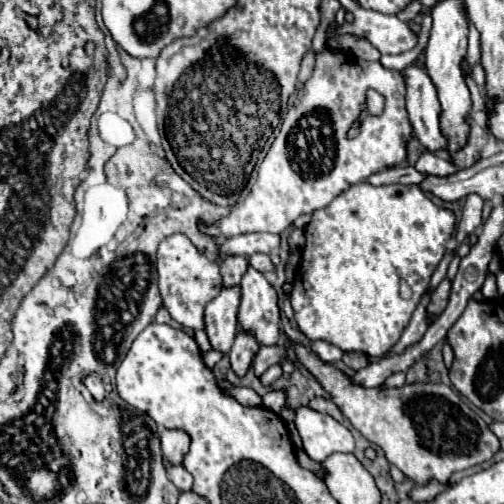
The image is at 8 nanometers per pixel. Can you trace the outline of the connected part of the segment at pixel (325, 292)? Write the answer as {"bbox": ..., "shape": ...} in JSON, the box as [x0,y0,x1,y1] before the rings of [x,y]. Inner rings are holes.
{"bbox":[291,182,455,356],"shape":[[[359,182],[339,194],[329,206],[315,210],[305,228],[305,248],[297,270],[291,306],[299,330],[311,340],[325,340],[343,352],[363,352],[367,356],[383,356],[401,338],[421,296],[429,286],[433,270],[439,266],[447,240],[455,232],[455,214],[437,206],[419,186],[371,186]],[[401,280],[413,290],[409,300],[399,296]]]}

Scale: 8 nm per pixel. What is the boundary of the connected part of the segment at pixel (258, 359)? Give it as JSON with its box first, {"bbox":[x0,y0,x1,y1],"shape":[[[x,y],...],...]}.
{"bbox":[253,342,285,376],"shape":[[[279,342],[277,346],[261,346],[253,358],[253,372],[255,376],[261,376],[269,366],[279,364],[279,360],[285,358],[285,348],[283,342]]]}

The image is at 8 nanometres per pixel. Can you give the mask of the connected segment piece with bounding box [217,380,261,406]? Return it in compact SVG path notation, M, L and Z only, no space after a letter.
M217 380L217 386L231 398L235 398L239 404L243 406L261 406L261 396L251 390L251 388L243 388L243 386L233 386L227 380Z

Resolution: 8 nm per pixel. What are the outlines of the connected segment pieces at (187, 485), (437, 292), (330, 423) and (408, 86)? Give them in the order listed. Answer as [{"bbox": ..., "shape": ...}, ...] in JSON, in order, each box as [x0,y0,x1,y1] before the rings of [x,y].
[{"bbox":[167,466,191,492],"shape":[[[167,466],[167,476],[169,480],[179,488],[179,492],[189,492],[191,490],[191,474],[183,466]]]},{"bbox":[427,278,451,314],"shape":[[[445,278],[431,294],[431,302],[429,302],[429,308],[427,312],[431,314],[441,314],[449,302],[449,292],[451,292],[451,280]]]},{"bbox":[295,406,355,462],"shape":[[[303,406],[295,412],[295,428],[301,436],[305,452],[323,462],[333,452],[353,452],[355,438],[349,430],[331,416]]]},{"bbox":[401,64,447,152],"shape":[[[411,64],[401,70],[405,80],[405,110],[413,128],[413,136],[429,152],[447,150],[447,138],[441,132],[441,104],[437,90],[423,68]]]}]

